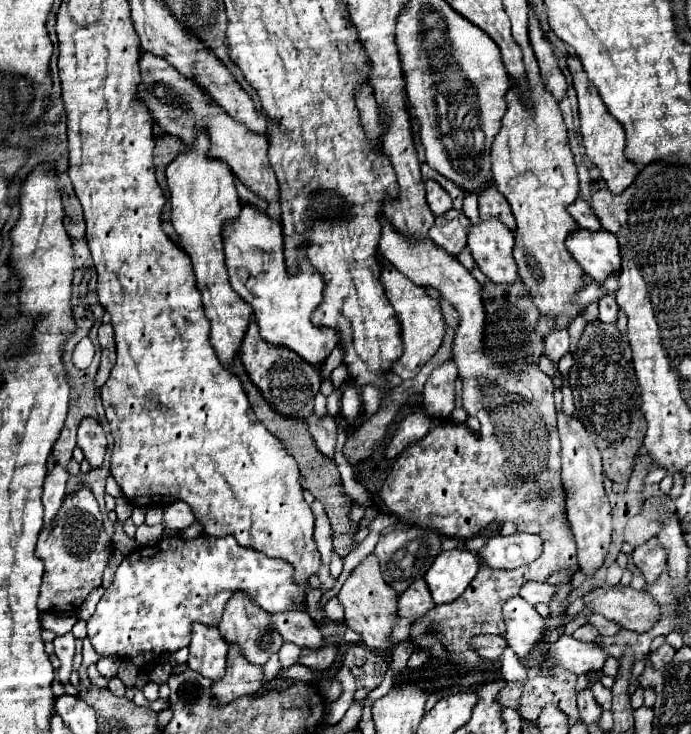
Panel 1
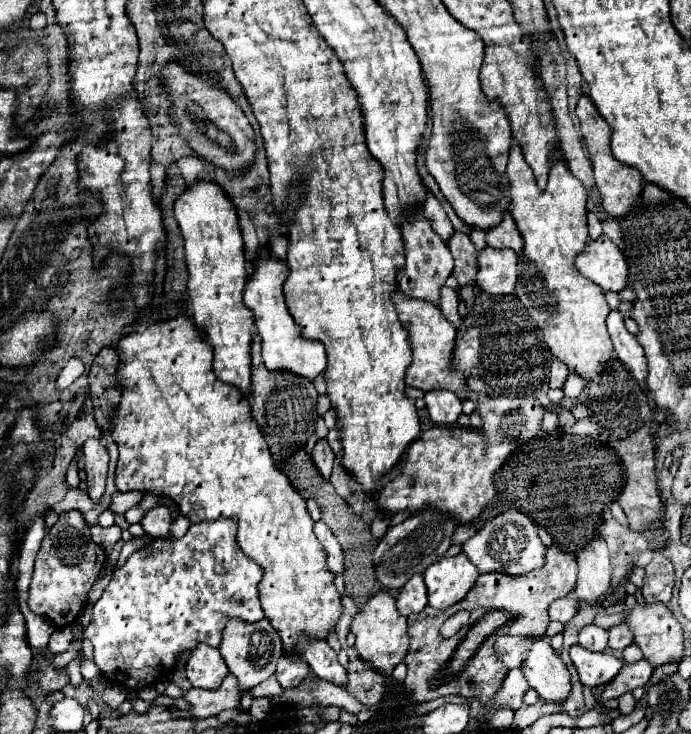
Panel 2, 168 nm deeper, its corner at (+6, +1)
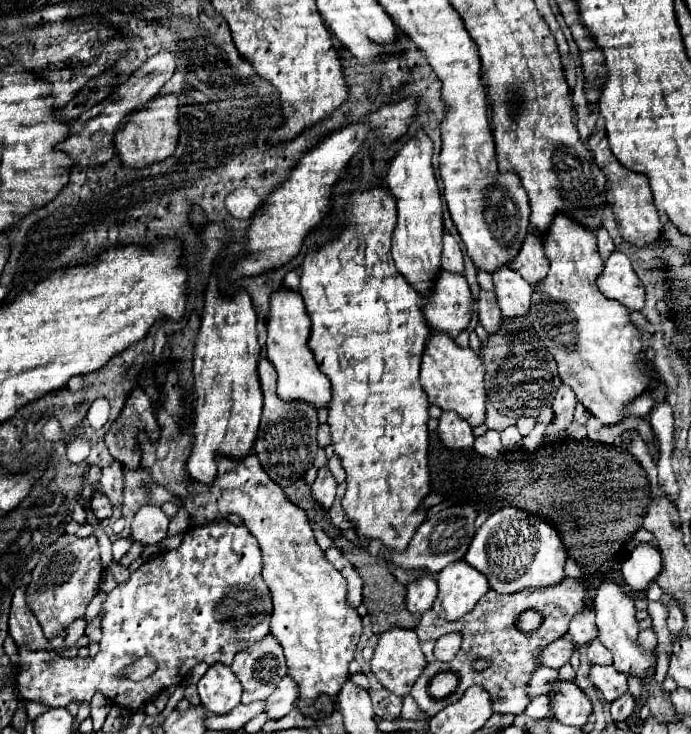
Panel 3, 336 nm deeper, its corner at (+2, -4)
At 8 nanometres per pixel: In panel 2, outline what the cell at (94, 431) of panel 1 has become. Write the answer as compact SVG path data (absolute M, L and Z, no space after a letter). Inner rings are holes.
M87 438L83 446L79 448L79 452L83 458L83 470L85 470L85 480L89 486L89 496L95 502L99 502L105 492L105 478L107 478L107 464L109 464L107 448L99 440Z

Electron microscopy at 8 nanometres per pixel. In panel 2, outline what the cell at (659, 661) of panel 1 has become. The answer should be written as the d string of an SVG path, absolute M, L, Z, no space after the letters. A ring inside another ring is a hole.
M647 658L639 660L637 664L625 664L621 668L621 672L613 678L613 682L605 686L601 700L607 702L607 700L613 700L625 692L635 690L637 686L645 686L651 680L653 670L655 670L655 666Z

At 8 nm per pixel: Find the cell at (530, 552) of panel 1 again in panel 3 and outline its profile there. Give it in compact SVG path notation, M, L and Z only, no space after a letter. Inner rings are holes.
M503 507L495 511L479 527L465 555L465 561L481 571L491 589L497 593L517 593L529 587L559 585L567 577L567 559L569 555L557 529L549 521L541 521L537 515L529 515L517 507Z

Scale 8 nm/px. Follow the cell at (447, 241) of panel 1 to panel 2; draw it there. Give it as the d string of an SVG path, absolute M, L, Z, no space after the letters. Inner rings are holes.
M459 230L453 232L453 236L447 242L455 268L451 276L459 282L459 286L465 286L467 282L475 282L475 270L477 270L477 248L473 246L469 234L463 234Z

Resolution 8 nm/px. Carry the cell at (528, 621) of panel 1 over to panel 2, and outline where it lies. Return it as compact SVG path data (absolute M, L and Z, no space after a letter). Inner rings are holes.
M531 636L521 670L537 694L547 702L563 702L571 690L571 676L547 636Z

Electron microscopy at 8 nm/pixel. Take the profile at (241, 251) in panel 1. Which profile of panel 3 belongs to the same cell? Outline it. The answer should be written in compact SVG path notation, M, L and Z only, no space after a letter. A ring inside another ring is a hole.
M281 289L271 295L271 311L267 321L267 357L279 375L277 395L285 401L305 401L315 409L323 409L331 401L331 385L329 379L317 369L317 361L307 347L309 325L311 321L305 313L299 293Z

